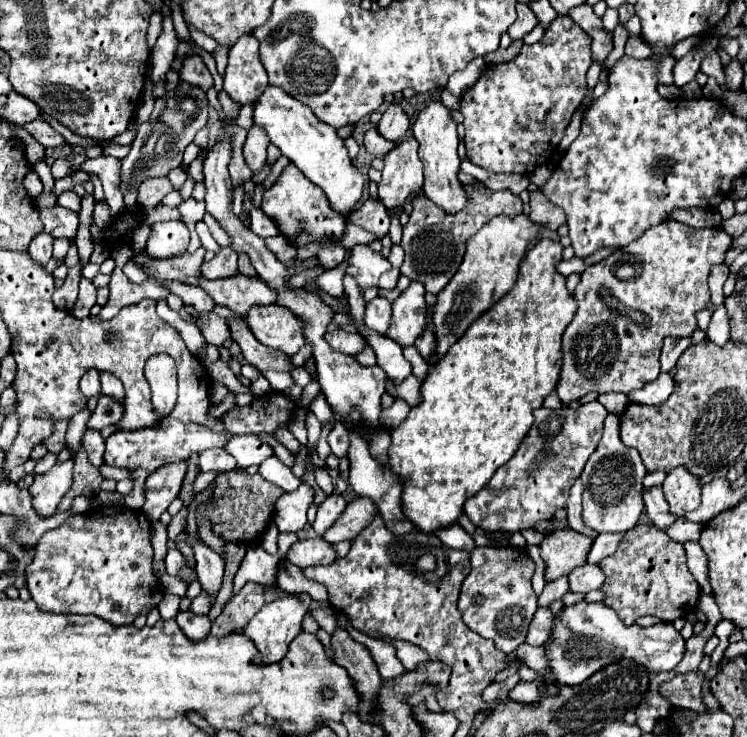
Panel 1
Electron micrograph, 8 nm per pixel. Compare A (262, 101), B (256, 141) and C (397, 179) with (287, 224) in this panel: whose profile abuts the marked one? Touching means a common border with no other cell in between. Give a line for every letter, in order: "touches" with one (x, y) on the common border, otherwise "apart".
A: touches (319, 187)
B: apart
C: apart

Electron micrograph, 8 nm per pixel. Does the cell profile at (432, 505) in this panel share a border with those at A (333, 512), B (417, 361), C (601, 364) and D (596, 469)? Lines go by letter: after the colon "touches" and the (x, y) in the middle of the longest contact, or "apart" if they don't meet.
A: apart
B: touches (427, 373)
C: touches (561, 339)
D: apart

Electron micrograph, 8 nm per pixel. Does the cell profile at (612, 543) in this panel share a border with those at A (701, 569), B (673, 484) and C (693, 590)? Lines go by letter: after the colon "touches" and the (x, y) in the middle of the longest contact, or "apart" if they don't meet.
A: apart
B: apart
C: touches (615, 550)

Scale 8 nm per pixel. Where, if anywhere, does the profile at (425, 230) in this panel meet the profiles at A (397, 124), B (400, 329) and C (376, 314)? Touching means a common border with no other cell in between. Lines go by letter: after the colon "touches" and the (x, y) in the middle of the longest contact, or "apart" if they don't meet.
A: apart
B: touches (421, 283)
C: apart

